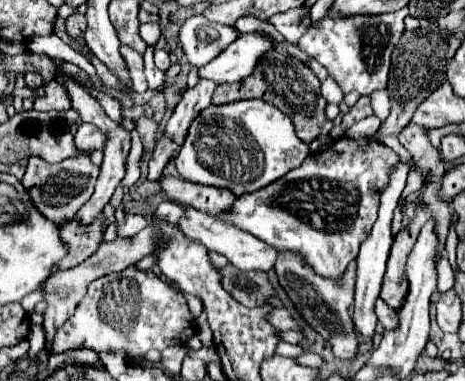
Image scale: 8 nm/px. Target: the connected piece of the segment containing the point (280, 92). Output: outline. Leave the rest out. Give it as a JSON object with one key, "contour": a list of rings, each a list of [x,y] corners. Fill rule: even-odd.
{"contour":[[[265,54],[257,62],[257,66],[255,66],[255,70],[253,70],[251,76],[247,76],[241,82],[217,86],[215,92],[213,92],[211,104],[229,104],[229,102],[249,100],[249,98],[257,98],[257,100],[269,102],[275,108],[279,108],[281,112],[285,112],[293,120],[293,126],[295,126],[297,136],[305,144],[311,144],[317,136],[325,136],[333,128],[333,122],[325,116],[325,104],[327,104],[327,100],[323,102],[323,96],[319,92],[319,80],[317,80],[317,76],[303,62],[299,62],[297,58],[291,58],[289,56],[289,64],[285,62],[283,68],[285,68],[285,72],[279,74],[275,70],[275,64],[271,64],[269,62],[269,56]]]}

